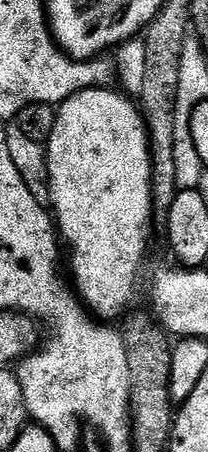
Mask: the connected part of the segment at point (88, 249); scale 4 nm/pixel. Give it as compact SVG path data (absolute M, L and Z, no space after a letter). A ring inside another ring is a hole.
M114 88L80 92L57 107L58 119L56 120L56 128L52 128L50 141L45 143L46 173L50 188L48 202L52 207L53 217L56 219L56 229L61 241L64 243L65 249L68 251L68 274L72 279L73 289L76 291L78 297L82 299L86 309L90 311L91 315L97 316L102 320L114 320L110 318L118 317L121 319L131 309L131 307L129 308L130 301L133 300L134 293L138 290L138 273L141 272L142 265L146 262L146 249L150 246L150 226L152 227L152 219L154 217L150 135L146 132L146 120L141 109L135 103L133 106L129 101L133 102L125 93L119 92Z

